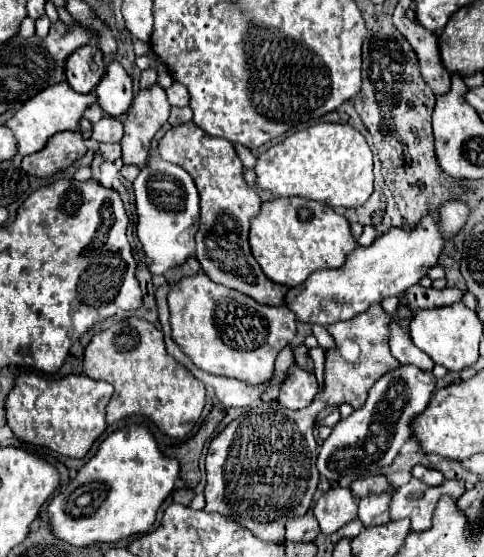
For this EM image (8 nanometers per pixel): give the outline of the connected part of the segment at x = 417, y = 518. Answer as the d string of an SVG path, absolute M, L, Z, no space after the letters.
M410 478L408 484L400 486L394 494L392 520L410 518L412 532L426 532L432 528L436 504L442 496L460 498L466 492L462 480L446 480L440 486L426 486L424 482Z

